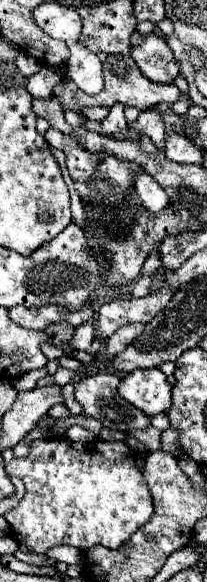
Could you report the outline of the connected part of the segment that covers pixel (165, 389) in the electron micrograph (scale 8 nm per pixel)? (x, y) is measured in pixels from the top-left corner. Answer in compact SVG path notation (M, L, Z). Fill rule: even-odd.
M160 368L126 374L118 386L118 394L148 416L166 412L172 406L172 386Z

